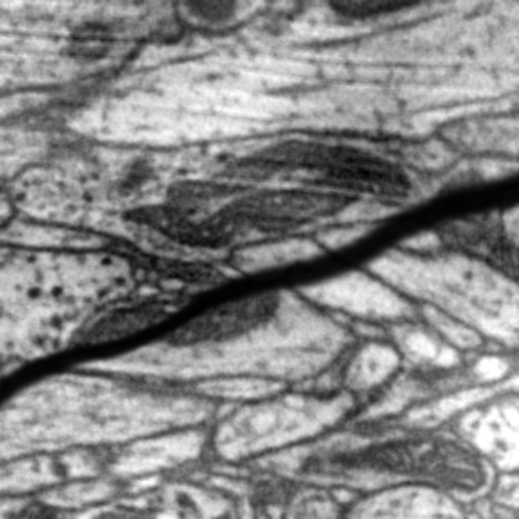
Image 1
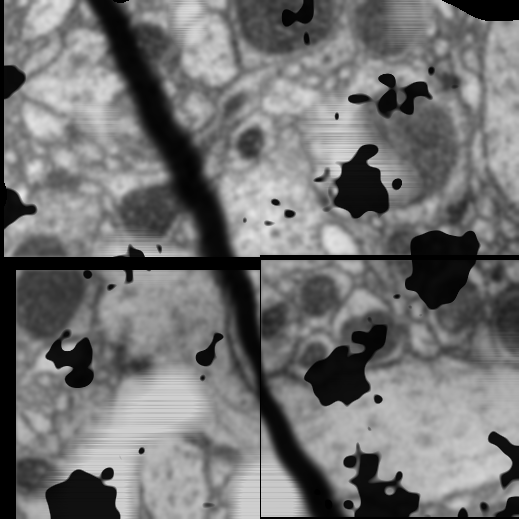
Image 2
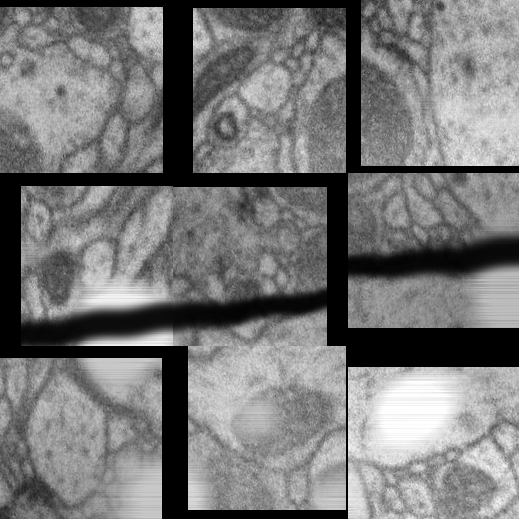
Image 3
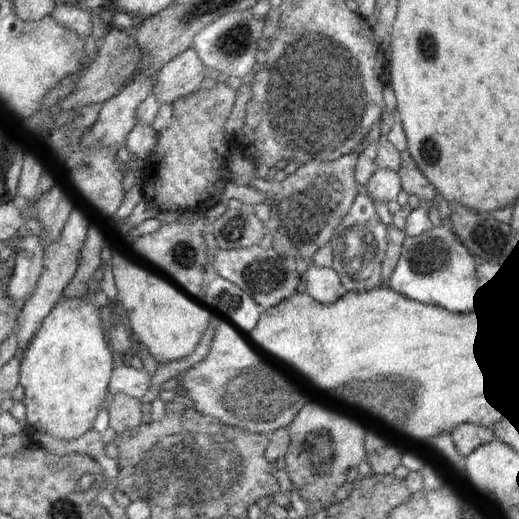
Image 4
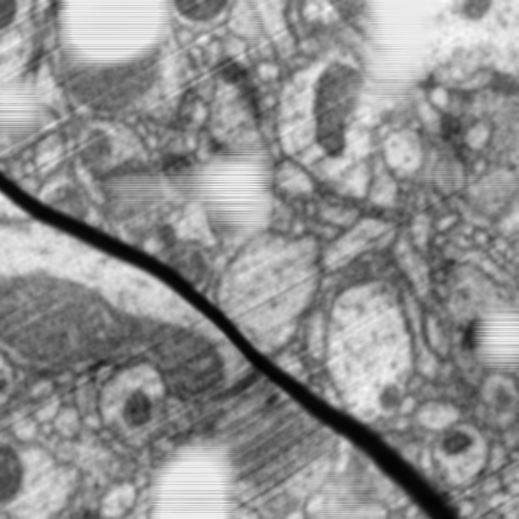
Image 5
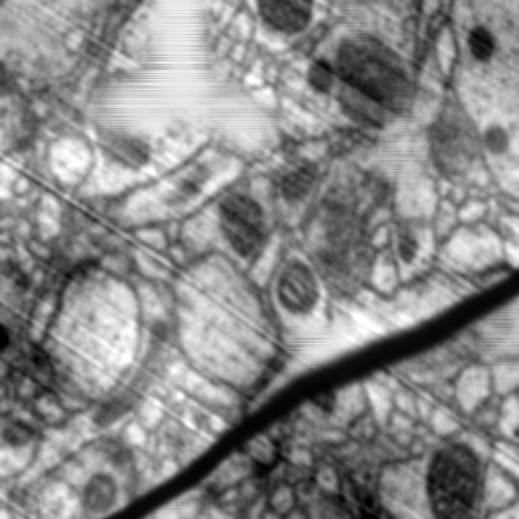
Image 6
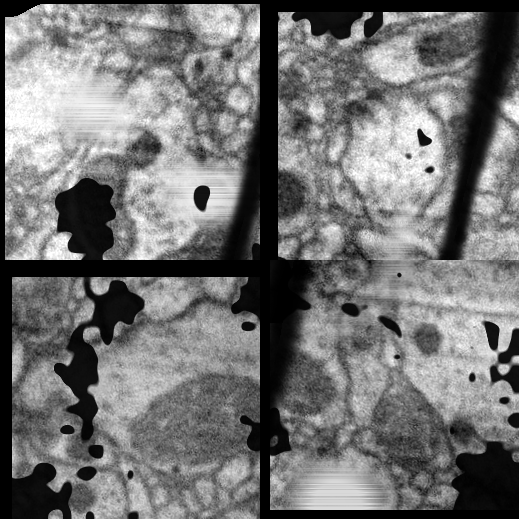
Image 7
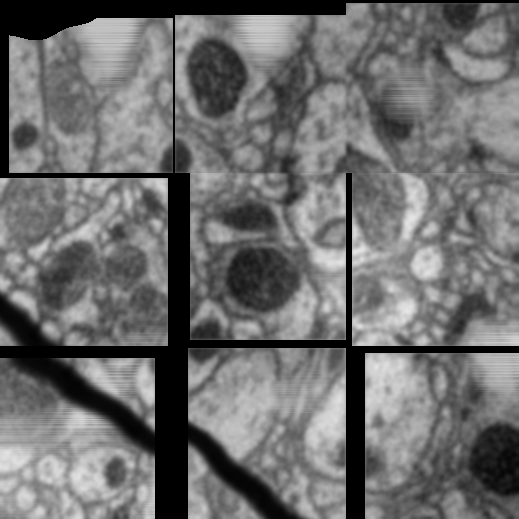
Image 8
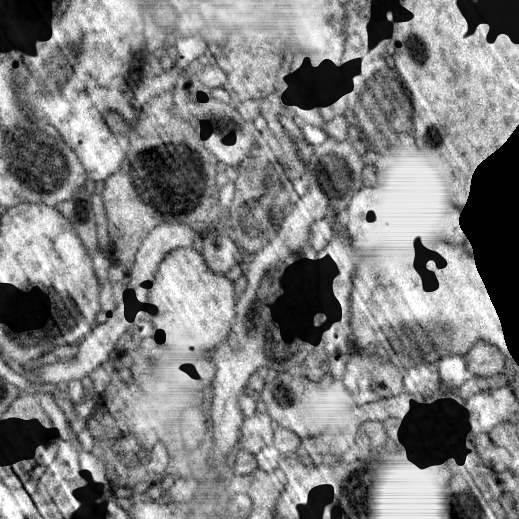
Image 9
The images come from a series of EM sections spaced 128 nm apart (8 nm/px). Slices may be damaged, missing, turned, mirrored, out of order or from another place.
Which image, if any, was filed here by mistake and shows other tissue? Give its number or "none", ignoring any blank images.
1

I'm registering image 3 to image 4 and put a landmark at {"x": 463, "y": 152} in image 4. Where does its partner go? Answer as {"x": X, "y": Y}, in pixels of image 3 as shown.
{"x": 495, "y": 184}

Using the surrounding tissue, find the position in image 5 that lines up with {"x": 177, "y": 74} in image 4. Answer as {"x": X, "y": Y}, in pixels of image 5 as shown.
{"x": 247, "y": 24}

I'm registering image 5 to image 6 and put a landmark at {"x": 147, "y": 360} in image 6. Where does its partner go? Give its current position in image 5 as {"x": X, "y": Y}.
{"x": 319, "y": 356}

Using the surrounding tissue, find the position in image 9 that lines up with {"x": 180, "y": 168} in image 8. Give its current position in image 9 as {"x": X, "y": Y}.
{"x": 253, "y": 52}

